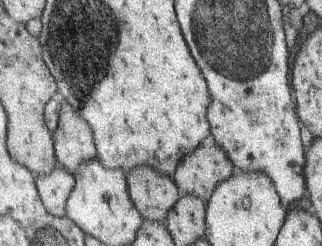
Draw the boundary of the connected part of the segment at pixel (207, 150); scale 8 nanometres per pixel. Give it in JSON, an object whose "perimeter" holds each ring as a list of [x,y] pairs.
{"perimeter":[[[215,139],[212,142],[202,144],[186,155],[174,176],[182,194],[200,195],[206,203],[212,198],[217,186],[237,171],[226,149],[216,143]]]}

